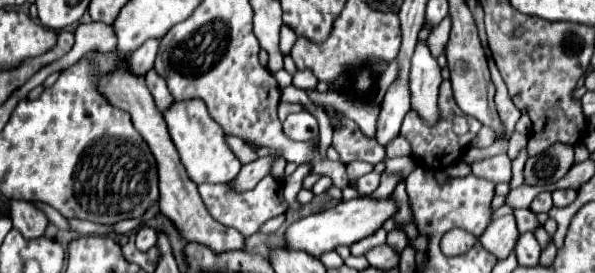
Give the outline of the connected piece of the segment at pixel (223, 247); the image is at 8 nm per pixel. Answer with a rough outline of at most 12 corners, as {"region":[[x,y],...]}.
{"region":[[119,71],[101,93],[127,111],[159,169],[159,209],[189,241],[243,249],[185,173],[143,79]]}

